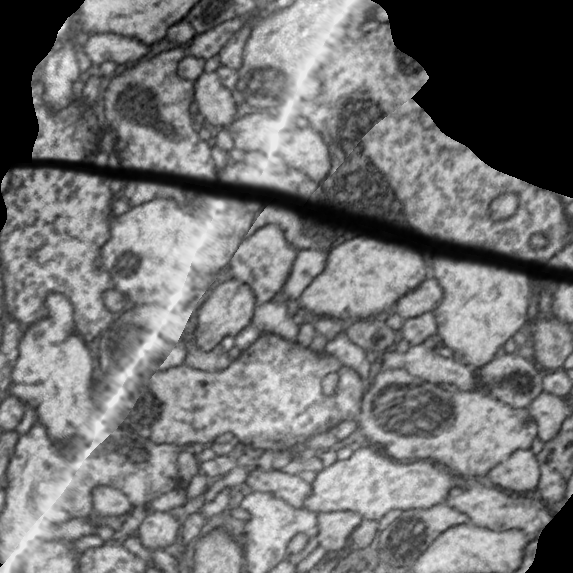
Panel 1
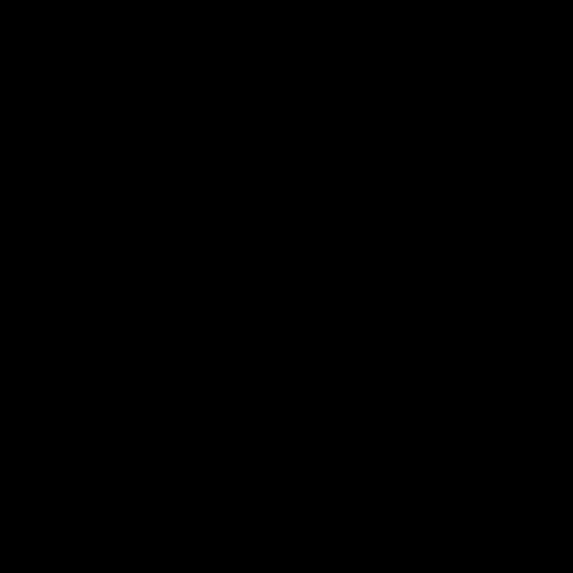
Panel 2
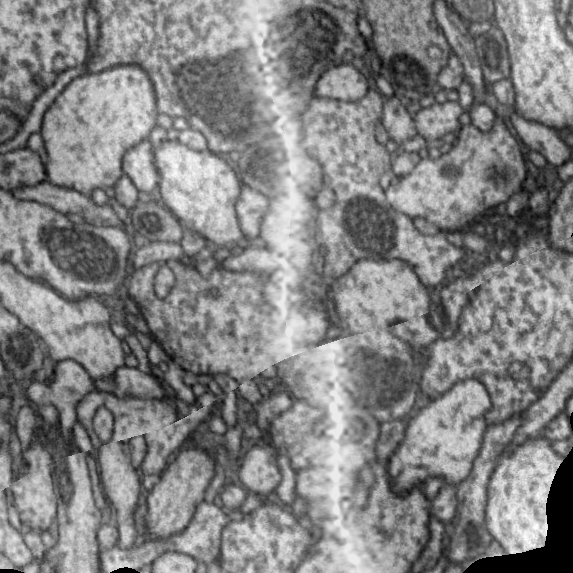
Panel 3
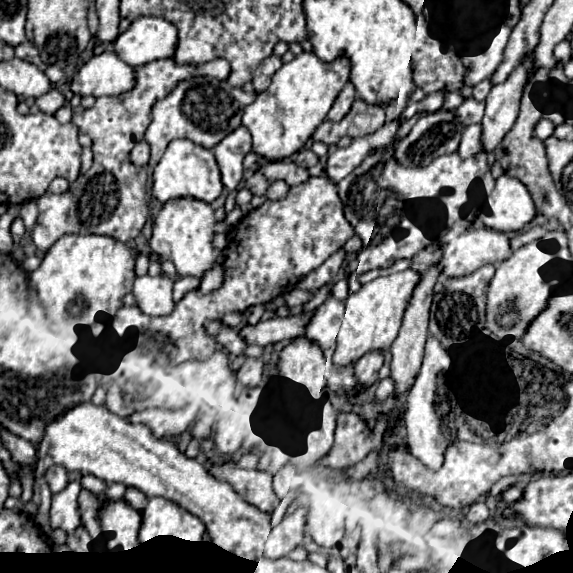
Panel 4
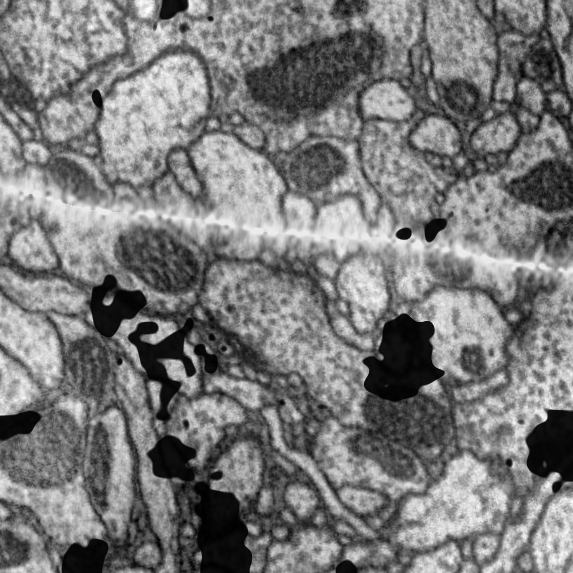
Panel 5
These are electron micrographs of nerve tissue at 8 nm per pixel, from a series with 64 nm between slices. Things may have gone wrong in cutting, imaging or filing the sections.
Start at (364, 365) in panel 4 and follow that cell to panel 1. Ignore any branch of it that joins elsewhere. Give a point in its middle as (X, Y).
(334, 529)

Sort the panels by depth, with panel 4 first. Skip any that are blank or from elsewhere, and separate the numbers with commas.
4, 5, 1, 3

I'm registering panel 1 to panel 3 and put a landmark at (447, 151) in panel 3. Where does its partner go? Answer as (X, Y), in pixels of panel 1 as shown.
(192, 122)

